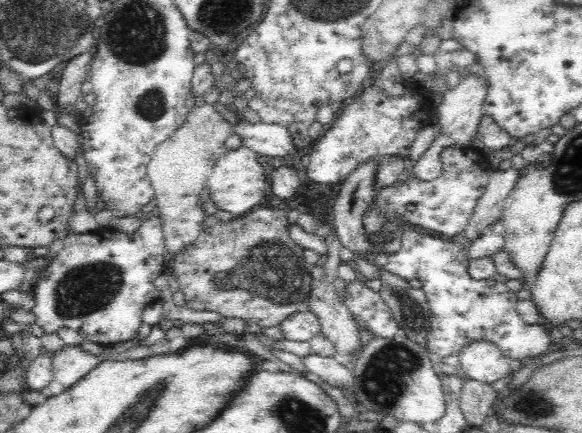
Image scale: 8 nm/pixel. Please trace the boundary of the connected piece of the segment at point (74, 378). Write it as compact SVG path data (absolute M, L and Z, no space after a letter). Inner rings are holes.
M65 346L50 356L53 379L58 381L64 389L72 387L101 362L101 358L87 353L84 348L70 346Z

